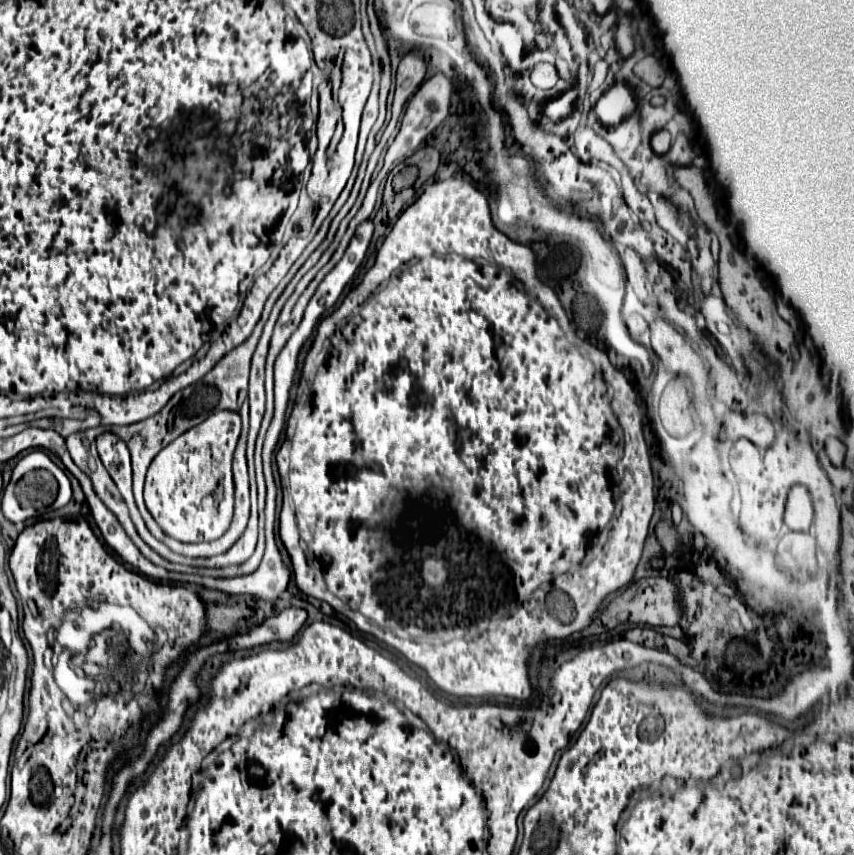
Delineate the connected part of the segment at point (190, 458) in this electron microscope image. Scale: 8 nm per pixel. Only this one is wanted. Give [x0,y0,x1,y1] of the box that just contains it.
[144,411,238,543]

